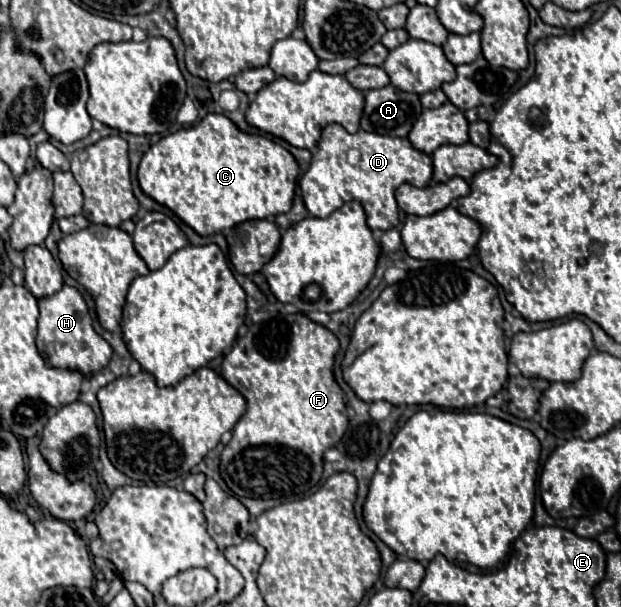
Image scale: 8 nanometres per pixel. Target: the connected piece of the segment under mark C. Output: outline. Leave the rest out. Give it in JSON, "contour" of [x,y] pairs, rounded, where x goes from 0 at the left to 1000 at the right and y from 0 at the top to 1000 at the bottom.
{"contour":[[[335,188],[309,211],[293,211],[251,234],[225,264],[222,303],[235,323],[274,343],[300,372],[322,389],[338,389],[396,362],[425,362],[467,346],[480,293],[470,254],[419,221],[386,217],[361,188]]]}

